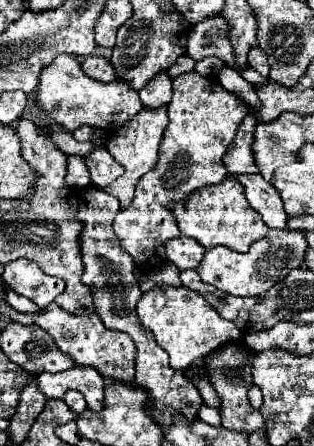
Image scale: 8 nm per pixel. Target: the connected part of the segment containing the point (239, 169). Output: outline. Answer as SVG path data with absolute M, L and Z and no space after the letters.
M246 114L246 118L240 122L238 132L224 156L224 166L234 176L260 174L254 162L254 154L252 154L254 130L256 130L256 118L252 118L252 114Z

